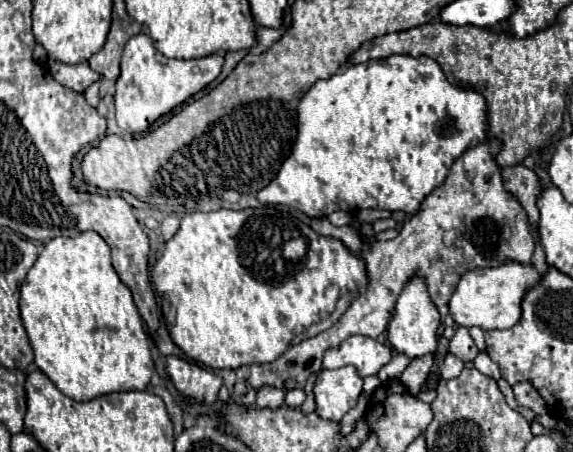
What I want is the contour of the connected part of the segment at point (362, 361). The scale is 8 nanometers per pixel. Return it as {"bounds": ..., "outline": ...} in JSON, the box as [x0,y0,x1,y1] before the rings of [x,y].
{"bounds":[323,335,391,377],"outline":[[[351,335],[339,347],[327,349],[323,355],[323,369],[339,369],[353,365],[361,377],[377,375],[377,371],[391,359],[391,349],[371,337]]]}

